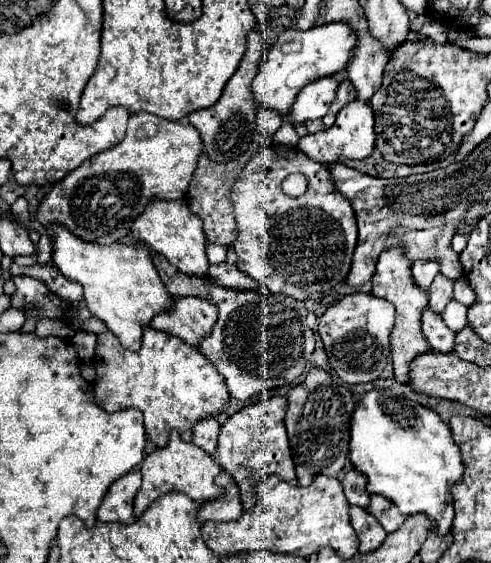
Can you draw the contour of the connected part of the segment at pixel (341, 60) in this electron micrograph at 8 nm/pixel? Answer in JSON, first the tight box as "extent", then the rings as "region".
{"extent":[251,22,357,118],"region":[[[333,22],[309,30],[287,28],[277,36],[275,44],[265,52],[259,64],[259,72],[251,82],[251,92],[263,108],[271,108],[285,118],[287,112],[291,112],[291,104],[295,102],[295,96],[303,86],[307,86],[319,76],[345,72],[355,46],[357,46],[357,34],[345,22]]]}

